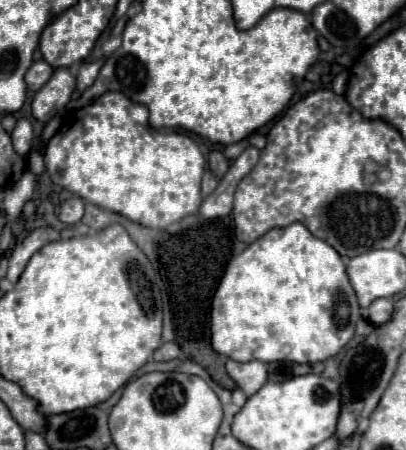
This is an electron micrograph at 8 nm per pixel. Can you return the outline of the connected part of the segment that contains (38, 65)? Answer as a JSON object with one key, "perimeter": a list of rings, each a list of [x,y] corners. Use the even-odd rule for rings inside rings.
{"perimeter":[[[35,61],[25,73],[27,89],[35,93],[37,89],[41,89],[41,85],[45,85],[45,81],[51,77],[51,73],[53,73],[51,65],[47,65],[45,61]]]}

